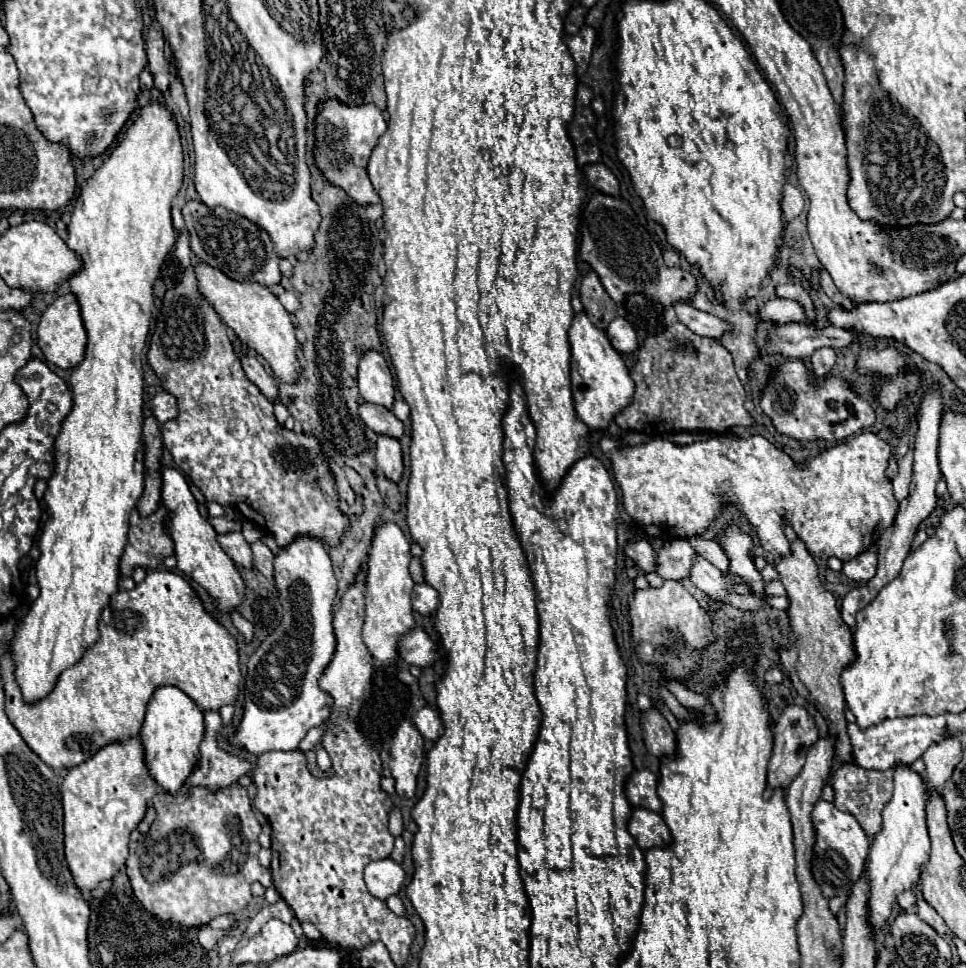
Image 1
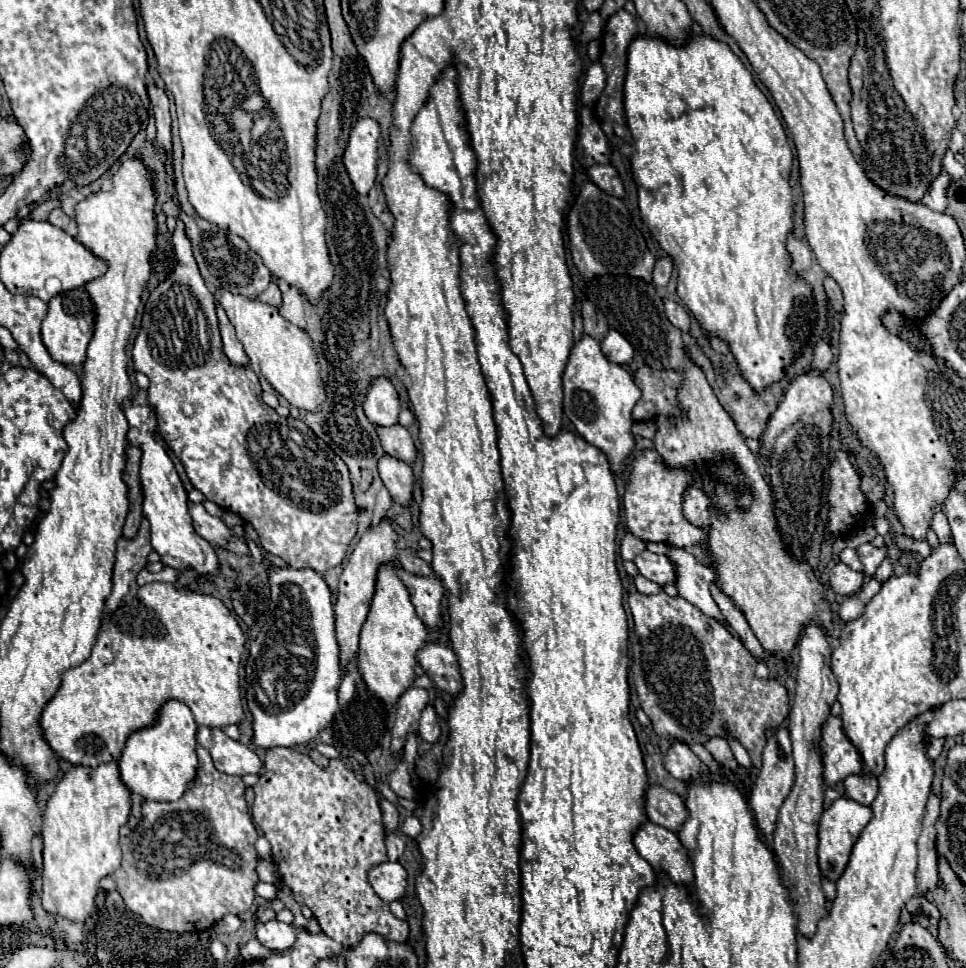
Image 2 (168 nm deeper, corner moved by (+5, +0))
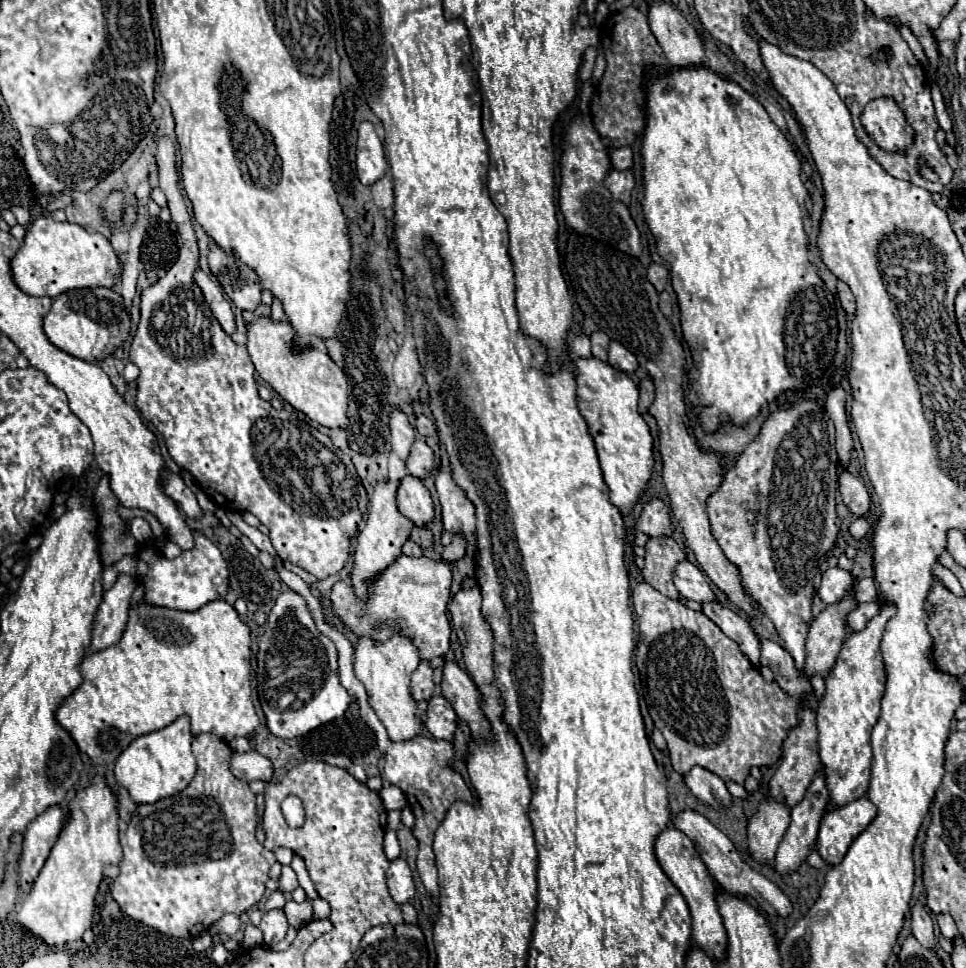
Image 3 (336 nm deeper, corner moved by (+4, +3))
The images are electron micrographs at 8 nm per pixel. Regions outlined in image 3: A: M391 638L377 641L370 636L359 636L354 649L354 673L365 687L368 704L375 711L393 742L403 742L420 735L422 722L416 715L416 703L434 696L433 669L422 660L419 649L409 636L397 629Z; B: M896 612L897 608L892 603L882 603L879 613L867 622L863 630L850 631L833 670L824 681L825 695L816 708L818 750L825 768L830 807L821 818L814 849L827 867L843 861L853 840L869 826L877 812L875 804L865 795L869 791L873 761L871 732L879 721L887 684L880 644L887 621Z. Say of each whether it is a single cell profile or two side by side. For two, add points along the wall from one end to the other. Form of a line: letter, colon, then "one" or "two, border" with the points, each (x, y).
A: two, border (421, 659), (418, 666), (412, 672), (409, 682), (411, 697), (416, 702)
B: two, border (864, 796), (847, 803), (830, 807)

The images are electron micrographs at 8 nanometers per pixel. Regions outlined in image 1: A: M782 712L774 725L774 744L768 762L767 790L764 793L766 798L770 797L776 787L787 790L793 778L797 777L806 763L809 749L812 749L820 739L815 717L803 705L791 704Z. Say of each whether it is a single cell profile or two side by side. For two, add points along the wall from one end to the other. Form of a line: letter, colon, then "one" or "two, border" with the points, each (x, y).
A: one

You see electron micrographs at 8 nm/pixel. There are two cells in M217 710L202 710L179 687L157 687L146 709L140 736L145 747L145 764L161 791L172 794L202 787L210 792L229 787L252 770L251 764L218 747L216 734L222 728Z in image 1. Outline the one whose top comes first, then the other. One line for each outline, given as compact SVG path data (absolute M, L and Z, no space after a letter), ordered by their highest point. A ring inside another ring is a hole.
M157 687L146 709L140 736L145 747L145 764L161 791L172 794L182 791L187 777L198 765L199 746L205 739L204 710L179 687Z
M204 710L205 739L199 746L200 759L198 765L190 773L184 783L182 791L189 791L192 787L202 787L210 792L229 787L236 783L242 775L252 770L251 764L227 753L218 747L216 734L222 728L221 716L217 710Z

